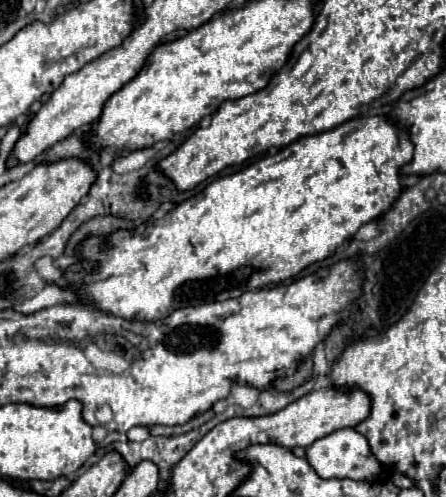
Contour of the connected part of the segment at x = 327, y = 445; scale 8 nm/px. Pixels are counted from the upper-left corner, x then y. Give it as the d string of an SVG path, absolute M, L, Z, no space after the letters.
M342 428L326 438L316 440L312 446L306 448L306 460L316 470L320 478L350 478L350 480L378 480L384 476L384 468L378 464L378 460L370 454L368 440L358 434L354 428Z

